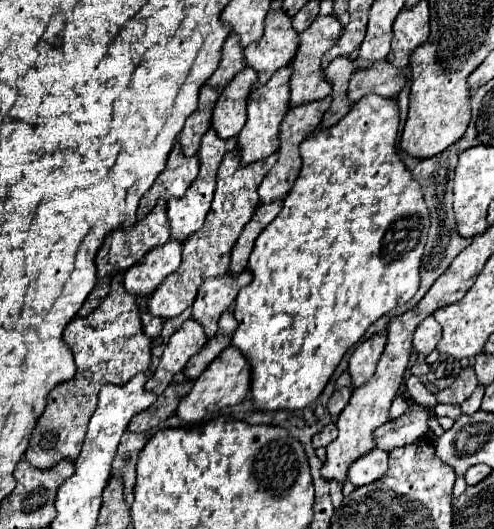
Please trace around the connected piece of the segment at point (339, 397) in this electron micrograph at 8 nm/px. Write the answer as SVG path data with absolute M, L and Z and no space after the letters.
M336 388L334 394L330 396L330 400L328 400L328 412L330 412L330 416L332 416L334 420L336 420L338 414L346 408L346 404L348 404L348 400L350 400L350 396L352 396L352 390L354 390L354 388Z

